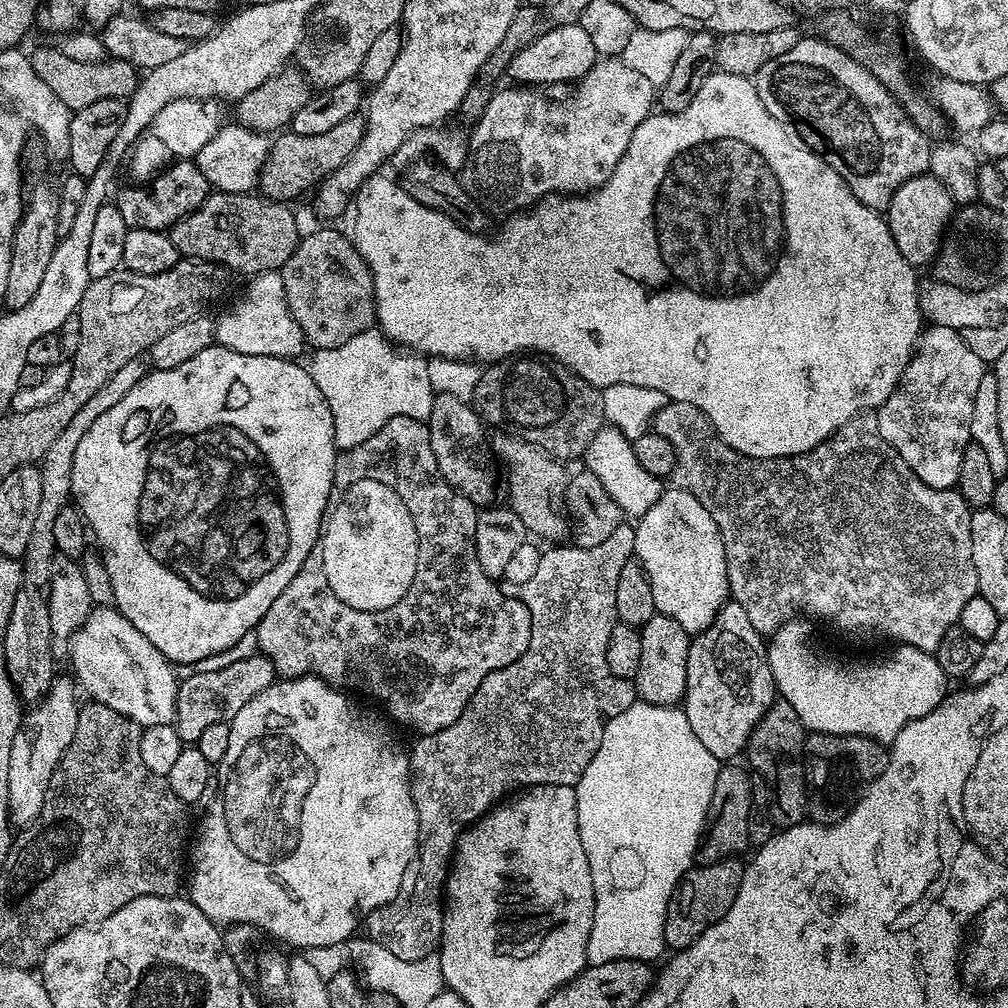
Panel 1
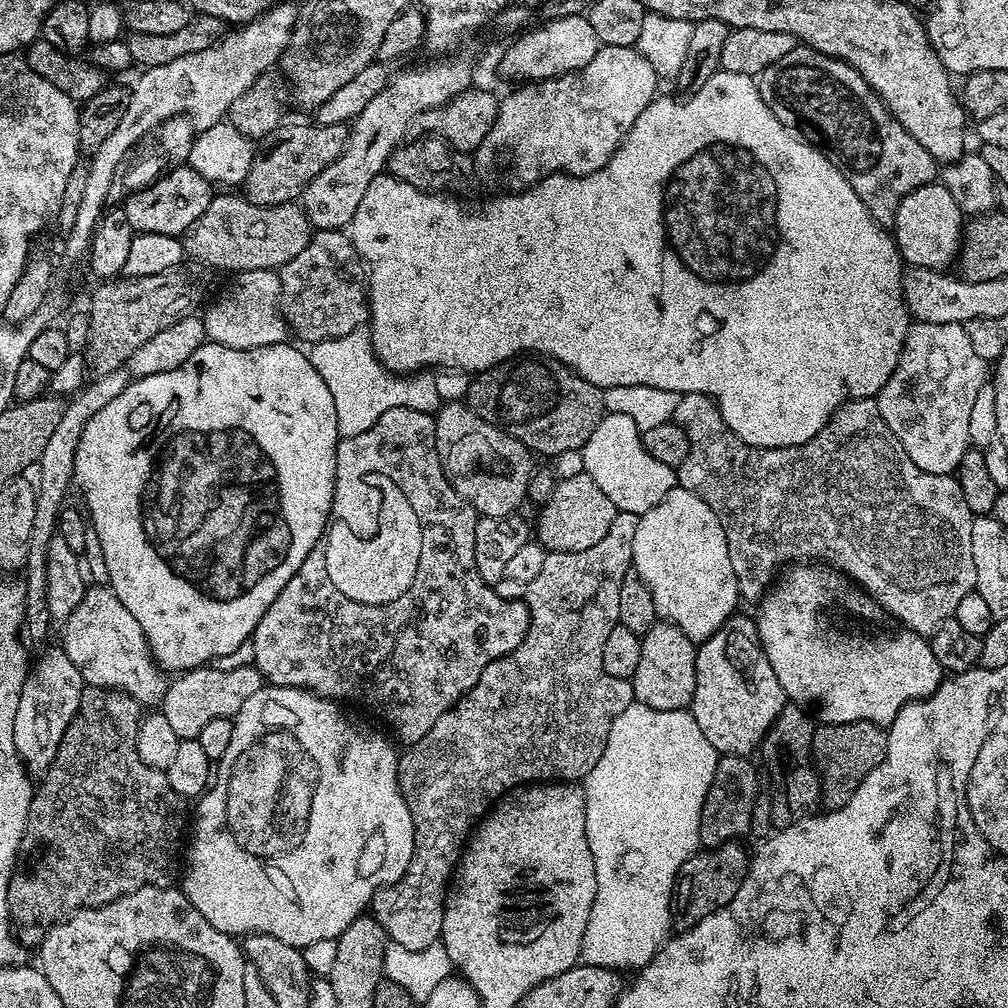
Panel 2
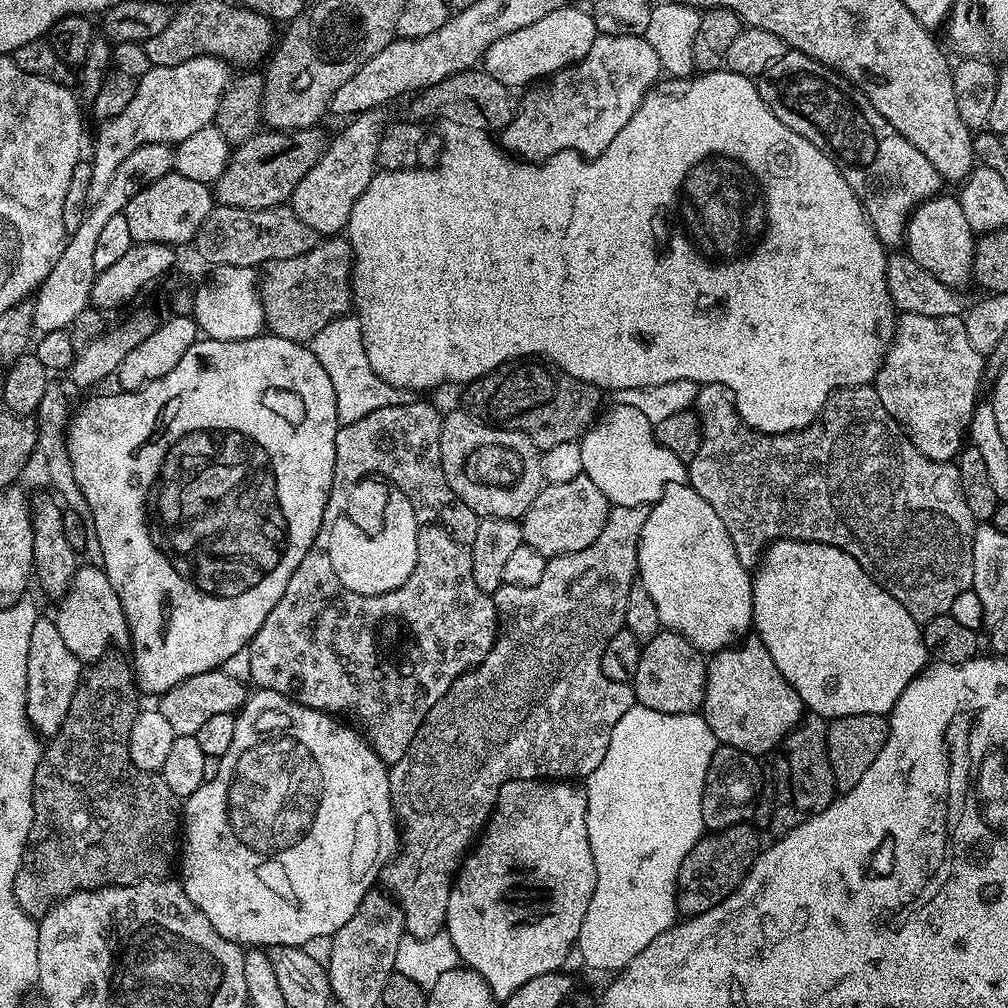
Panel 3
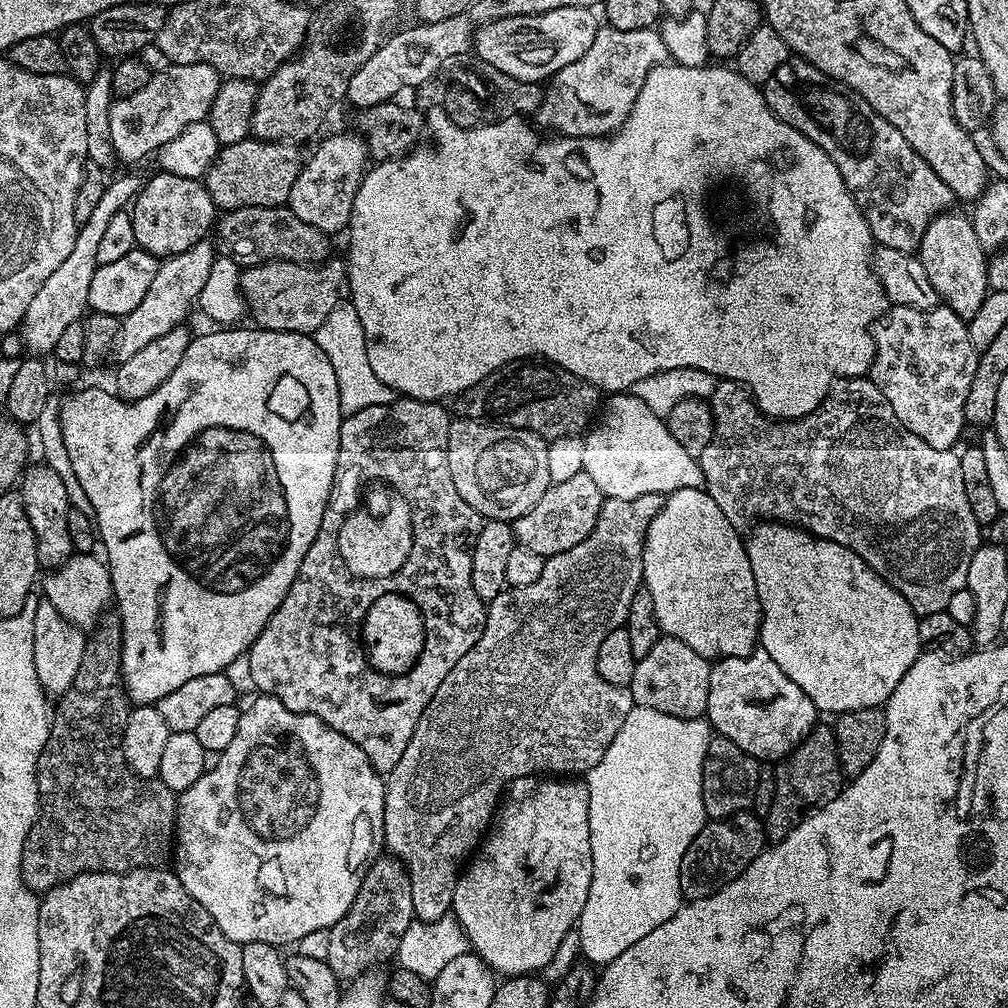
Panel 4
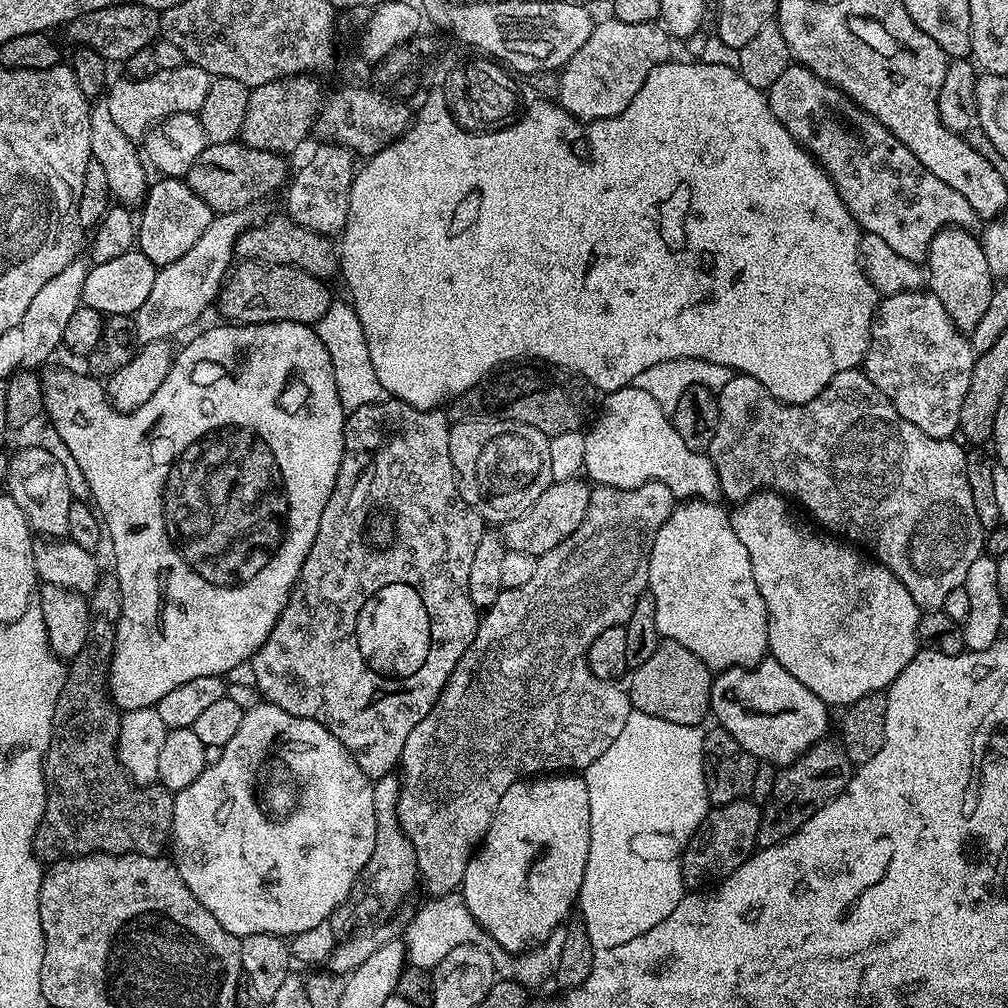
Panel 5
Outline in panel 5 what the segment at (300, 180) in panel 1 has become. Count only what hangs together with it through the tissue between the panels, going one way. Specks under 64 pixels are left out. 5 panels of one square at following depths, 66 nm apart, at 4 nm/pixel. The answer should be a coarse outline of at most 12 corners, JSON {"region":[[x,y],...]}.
{"region":[[205,143],[186,179],[213,213],[289,183],[279,152]]}

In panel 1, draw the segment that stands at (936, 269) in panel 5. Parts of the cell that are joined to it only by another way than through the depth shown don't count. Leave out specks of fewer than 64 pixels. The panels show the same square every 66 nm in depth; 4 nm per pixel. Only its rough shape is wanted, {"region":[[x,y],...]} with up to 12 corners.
{"region":[[930,174],[890,198],[888,229],[913,266],[931,265],[954,216]]}

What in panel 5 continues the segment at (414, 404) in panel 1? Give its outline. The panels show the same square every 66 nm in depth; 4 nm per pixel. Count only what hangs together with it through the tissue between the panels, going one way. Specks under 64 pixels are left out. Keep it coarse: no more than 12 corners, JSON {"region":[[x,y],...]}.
{"region":[[351,303],[314,327],[345,413],[389,399]]}

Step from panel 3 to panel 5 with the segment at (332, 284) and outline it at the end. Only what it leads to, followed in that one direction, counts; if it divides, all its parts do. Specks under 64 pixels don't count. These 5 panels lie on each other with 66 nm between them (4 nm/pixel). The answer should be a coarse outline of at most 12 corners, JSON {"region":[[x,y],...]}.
{"region":[[245,260],[225,279],[225,321],[315,326],[334,303],[294,266]]}

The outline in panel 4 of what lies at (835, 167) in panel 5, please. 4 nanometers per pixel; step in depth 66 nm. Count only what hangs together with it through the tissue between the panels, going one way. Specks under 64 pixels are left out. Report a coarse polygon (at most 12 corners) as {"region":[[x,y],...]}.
{"region":[[790,58],[764,101],[915,253],[950,186],[853,88]]}

